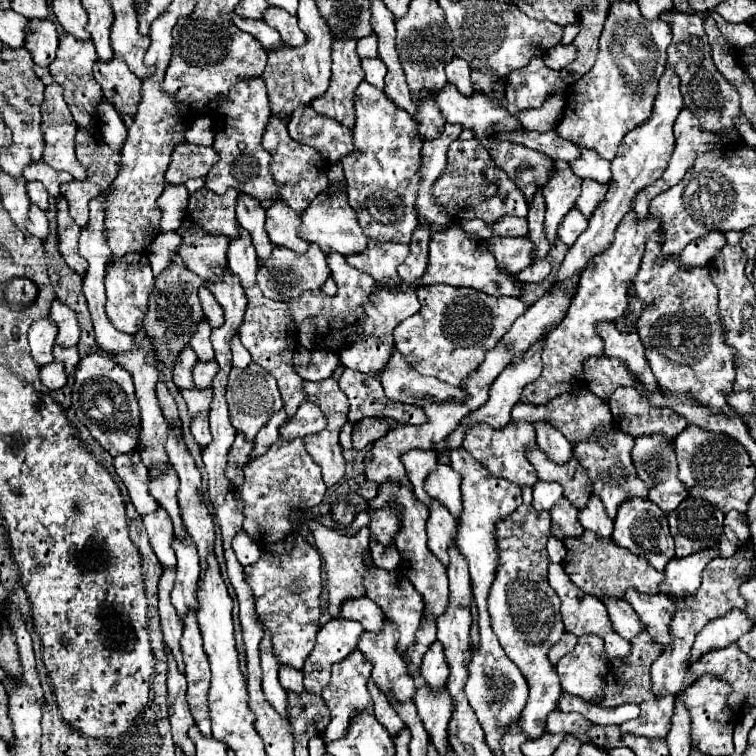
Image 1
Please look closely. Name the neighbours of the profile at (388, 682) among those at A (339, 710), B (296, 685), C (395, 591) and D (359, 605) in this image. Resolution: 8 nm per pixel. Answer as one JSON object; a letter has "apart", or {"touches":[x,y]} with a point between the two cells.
{"A":{"touches":[368,662]},"B":"apart","C":{"touches":[397,636]},"D":{"touches":[375,632]}}

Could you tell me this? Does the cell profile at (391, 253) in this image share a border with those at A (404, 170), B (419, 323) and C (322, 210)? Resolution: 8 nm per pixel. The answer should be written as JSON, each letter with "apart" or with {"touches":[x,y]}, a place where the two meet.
{"A":{"touches":[388,241]},"B":"apart","C":{"touches":[361,252]}}

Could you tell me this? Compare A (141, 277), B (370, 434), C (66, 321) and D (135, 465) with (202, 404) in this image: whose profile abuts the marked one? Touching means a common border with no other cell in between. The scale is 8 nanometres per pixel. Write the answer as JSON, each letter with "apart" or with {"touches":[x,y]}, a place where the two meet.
{"A":"apart","B":"apart","C":"apart","D":"apart"}

